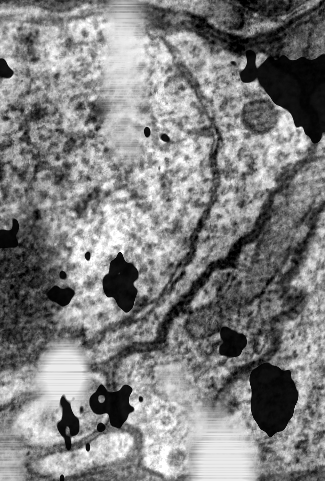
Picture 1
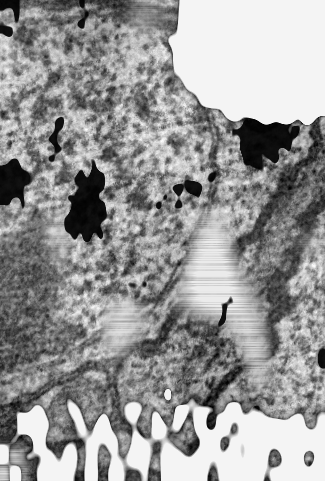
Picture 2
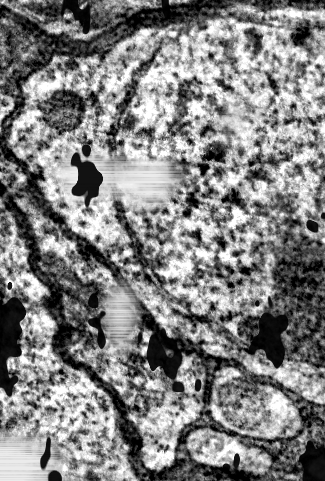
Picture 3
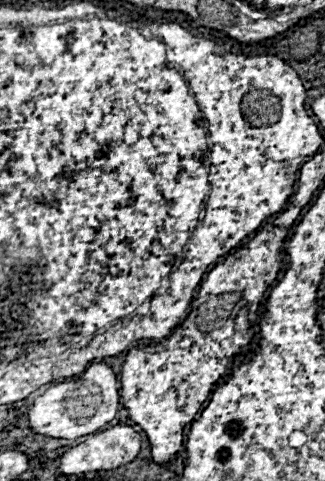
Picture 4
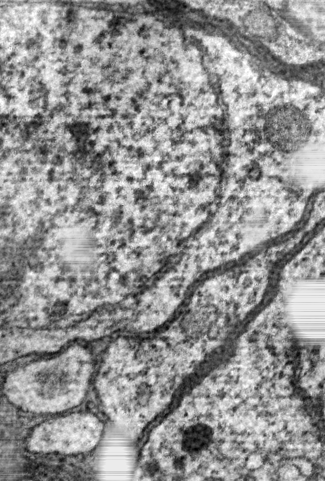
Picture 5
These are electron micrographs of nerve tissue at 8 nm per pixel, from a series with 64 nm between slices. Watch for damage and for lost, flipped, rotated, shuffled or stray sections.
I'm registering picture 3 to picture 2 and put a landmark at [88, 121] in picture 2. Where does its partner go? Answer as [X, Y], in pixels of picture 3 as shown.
[236, 121]

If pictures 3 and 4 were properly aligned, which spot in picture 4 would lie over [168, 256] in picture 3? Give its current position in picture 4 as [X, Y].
[156, 256]

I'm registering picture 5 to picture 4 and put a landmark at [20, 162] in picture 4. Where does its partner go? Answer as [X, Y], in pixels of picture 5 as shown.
[39, 135]

